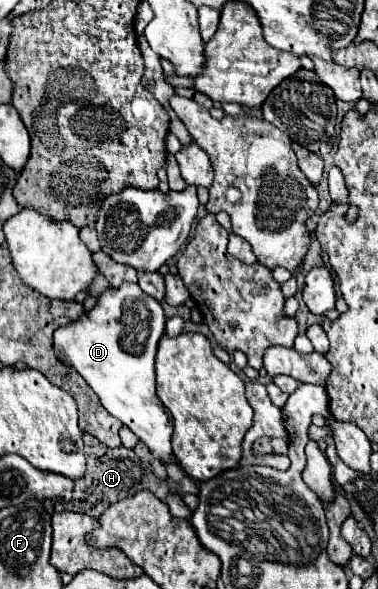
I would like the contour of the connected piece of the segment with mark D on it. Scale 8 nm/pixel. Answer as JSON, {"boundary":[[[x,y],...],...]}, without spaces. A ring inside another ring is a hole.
{"boundary":[[[136,283],[132,285],[120,285],[120,289],[108,289],[108,293],[102,293],[96,299],[96,307],[86,311],[76,323],[62,325],[54,331],[54,349],[60,355],[60,361],[74,367],[86,383],[94,389],[94,393],[100,397],[100,403],[104,409],[120,419],[136,437],[146,443],[152,449],[152,455],[162,461],[172,461],[172,415],[162,405],[162,401],[156,395],[156,381],[154,381],[154,359],[156,359],[156,347],[160,337],[164,335],[164,323],[166,315],[162,305],[146,295]]]}

